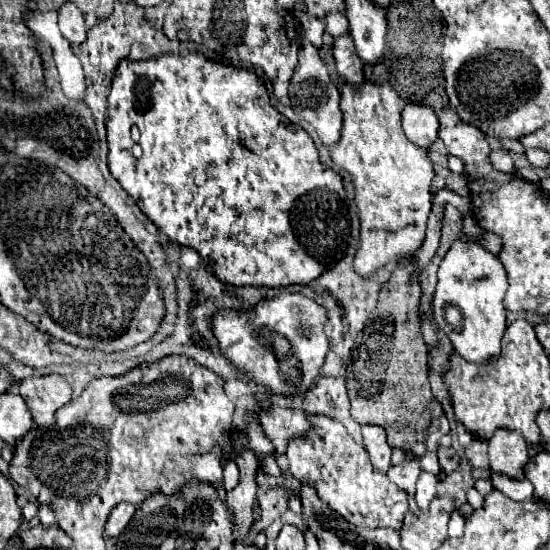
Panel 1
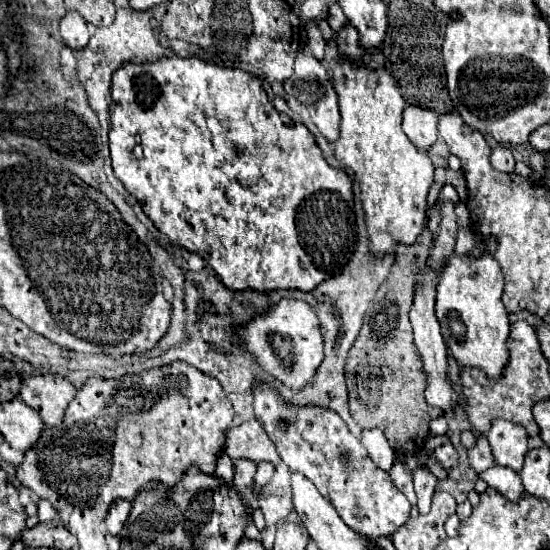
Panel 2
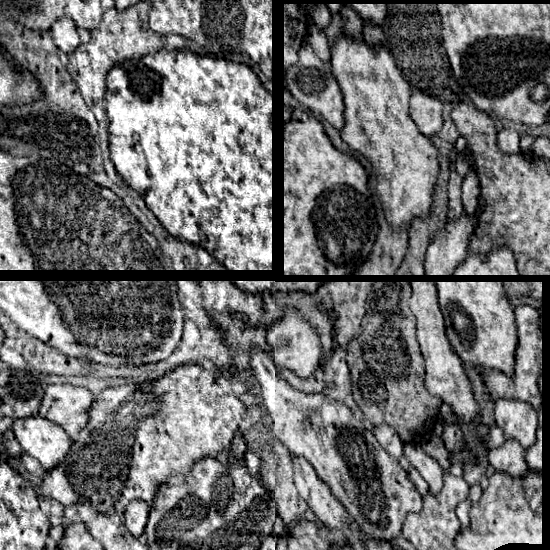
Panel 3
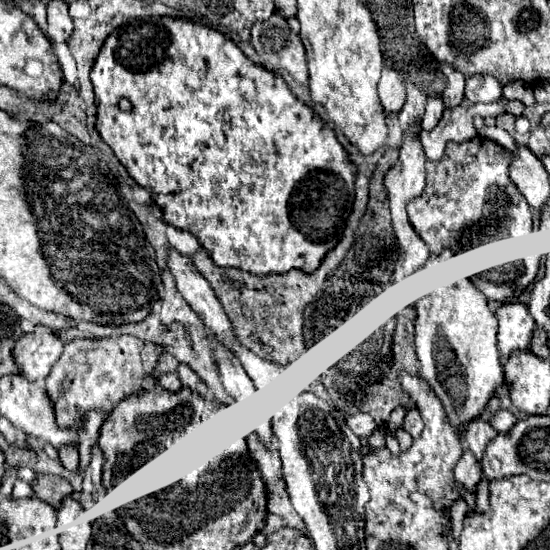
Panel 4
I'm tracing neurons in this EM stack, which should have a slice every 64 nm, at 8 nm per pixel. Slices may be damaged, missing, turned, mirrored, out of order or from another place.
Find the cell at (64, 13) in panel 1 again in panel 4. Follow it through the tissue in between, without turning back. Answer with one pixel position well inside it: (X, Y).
(59, 26)

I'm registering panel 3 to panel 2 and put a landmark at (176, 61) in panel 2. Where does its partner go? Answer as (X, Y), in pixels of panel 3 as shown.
(167, 53)

